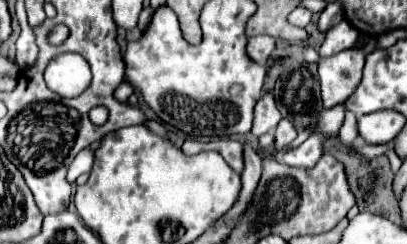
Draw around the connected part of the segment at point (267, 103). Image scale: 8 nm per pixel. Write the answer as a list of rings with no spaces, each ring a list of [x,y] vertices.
[[[263,92],[263,96],[255,104],[255,120],[253,120],[253,136],[261,136],[269,130],[275,130],[277,122],[281,120],[281,112],[277,110],[275,98],[271,92]]]

